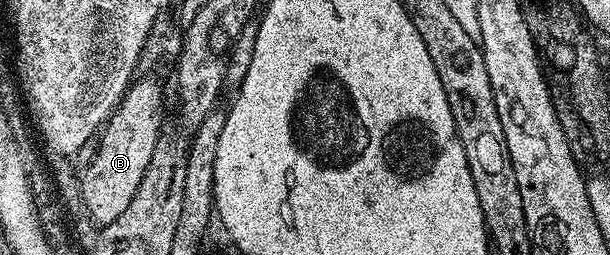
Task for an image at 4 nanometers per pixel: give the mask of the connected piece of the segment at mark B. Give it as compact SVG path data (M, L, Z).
M146 74L141 78L131 83L111 114L96 146L98 160L94 161L88 179L80 187L81 207L89 212L98 226L114 222L120 214L124 214L124 210L128 210L136 190L140 190L144 170L148 170L148 164L152 162L152 150L156 150L158 133L164 128L162 88L153 80L153 75Z

